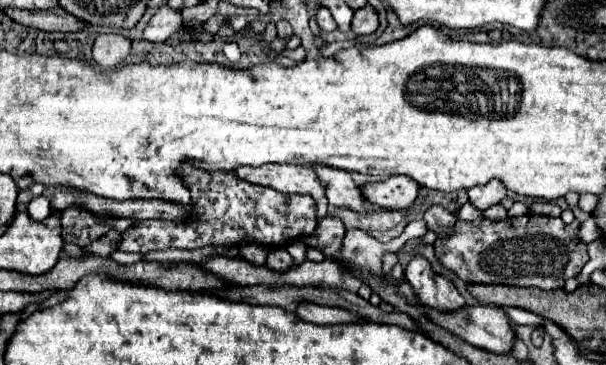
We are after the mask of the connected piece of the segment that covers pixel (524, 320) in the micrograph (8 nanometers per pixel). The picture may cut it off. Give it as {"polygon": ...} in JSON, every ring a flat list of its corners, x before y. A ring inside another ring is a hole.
{"polygon":[[505,308,507,316,515,322,515,324,529,324,529,326,541,326,545,322,545,318,529,312,529,310,521,310,521,308]]}

